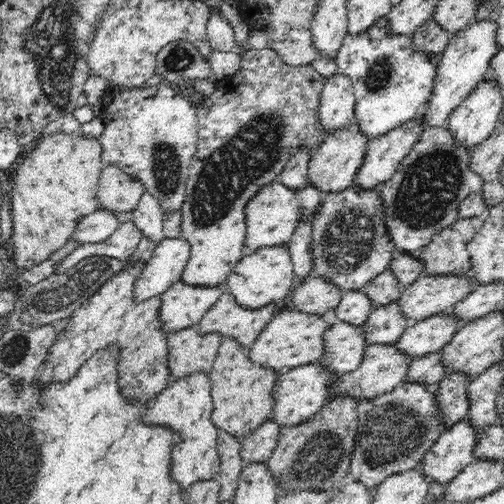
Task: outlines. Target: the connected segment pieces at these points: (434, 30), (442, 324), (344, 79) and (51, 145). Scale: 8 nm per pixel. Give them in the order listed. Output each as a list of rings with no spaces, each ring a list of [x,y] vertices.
[[[434,18],[425,20],[412,32],[411,37],[414,49],[434,55],[434,63],[438,62],[441,52],[444,52],[451,41],[450,33]]]
[[[451,311],[416,320],[396,344],[414,358],[442,351],[461,330],[461,323]]]
[[[336,72],[324,80],[318,117],[327,135],[346,129],[356,121],[356,99],[350,77]]]
[[[62,132],[44,138],[32,149],[28,157],[17,166],[12,190],[9,191],[9,215],[12,221],[10,245],[12,255],[8,264],[19,270],[32,270],[34,266],[48,260],[54,252],[64,248],[72,239],[76,226],[85,216],[100,208],[97,200],[97,188],[104,164],[101,162],[101,148],[97,139],[86,139],[66,135]]]

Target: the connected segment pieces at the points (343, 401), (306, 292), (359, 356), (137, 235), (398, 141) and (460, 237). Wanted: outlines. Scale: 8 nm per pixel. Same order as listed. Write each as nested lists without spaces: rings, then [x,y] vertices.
[[[354,396],[339,397],[327,402],[320,412],[305,422],[281,427],[278,446],[267,461],[280,483],[280,494],[294,489],[330,489],[349,472],[359,425],[359,402]]]
[[[312,274],[302,280],[302,284],[294,290],[292,300],[294,309],[306,313],[322,315],[330,308],[336,308],[342,300],[342,287],[324,278]]]
[[[340,321],[325,333],[325,352],[316,364],[324,364],[334,373],[350,373],[361,368],[367,346],[362,325]]]
[[[134,221],[121,222],[118,230],[110,238],[95,243],[79,244],[74,253],[69,254],[59,263],[56,273],[68,270],[75,260],[91,256],[109,256],[117,259],[120,264],[126,262],[135,253],[142,237],[144,237],[144,233],[138,229],[138,225],[134,225]]]
[[[418,114],[412,120],[403,122],[386,134],[369,140],[364,164],[358,169],[355,184],[360,187],[376,187],[390,180],[402,164],[402,160],[412,152],[425,130],[424,119]]]
[[[458,218],[438,234],[432,236],[430,244],[418,253],[424,263],[424,274],[464,273],[470,275],[476,270],[468,252],[470,241],[484,226],[484,218]]]

